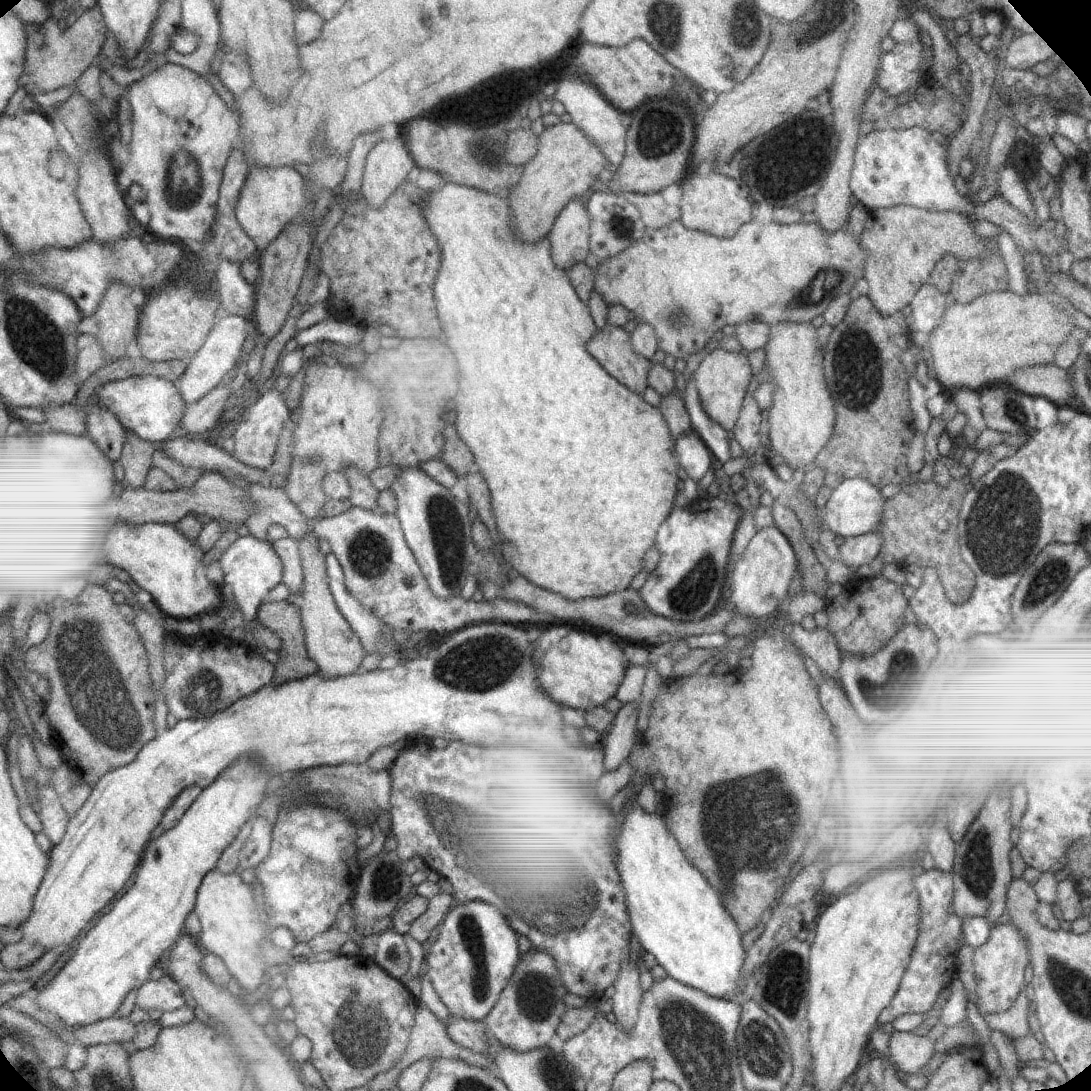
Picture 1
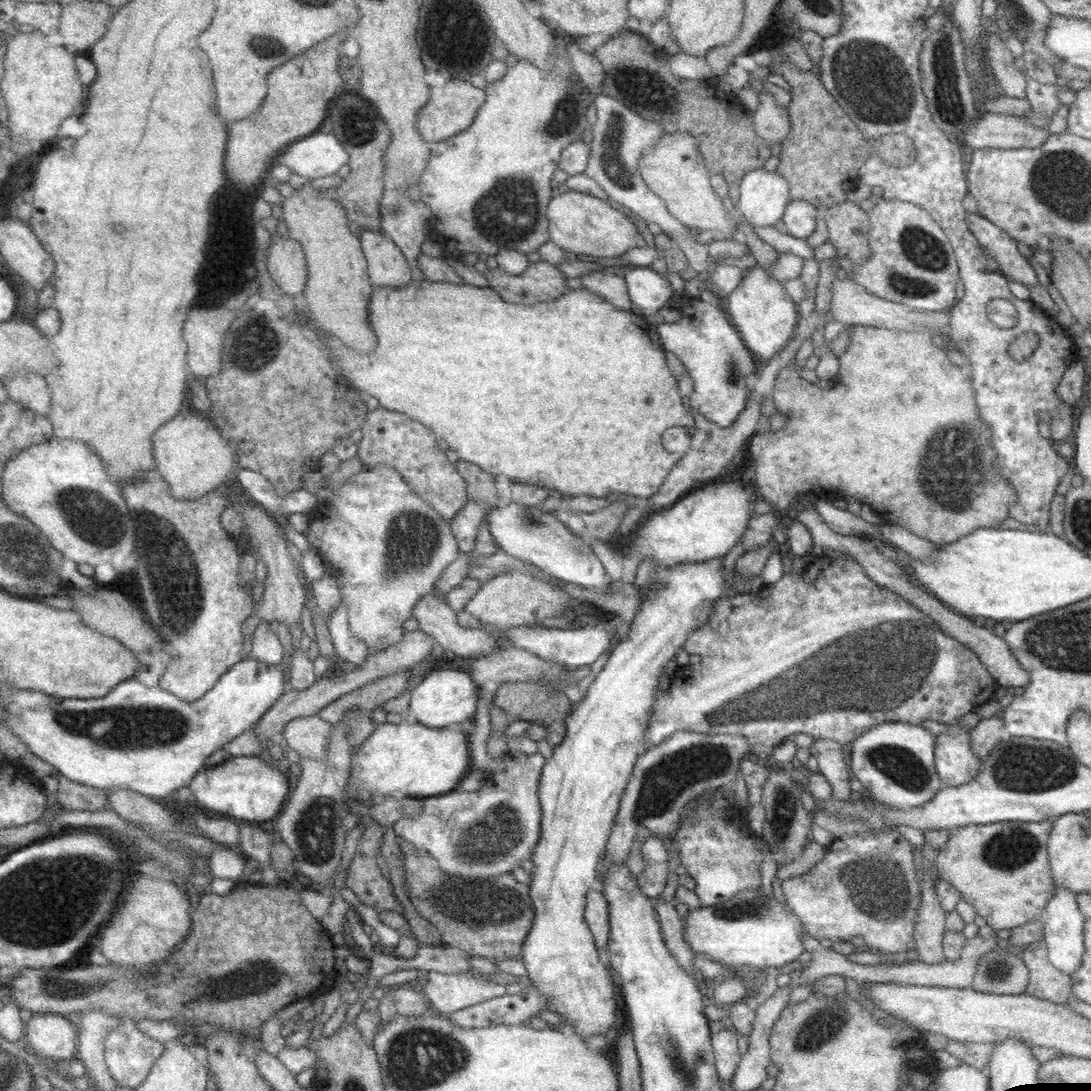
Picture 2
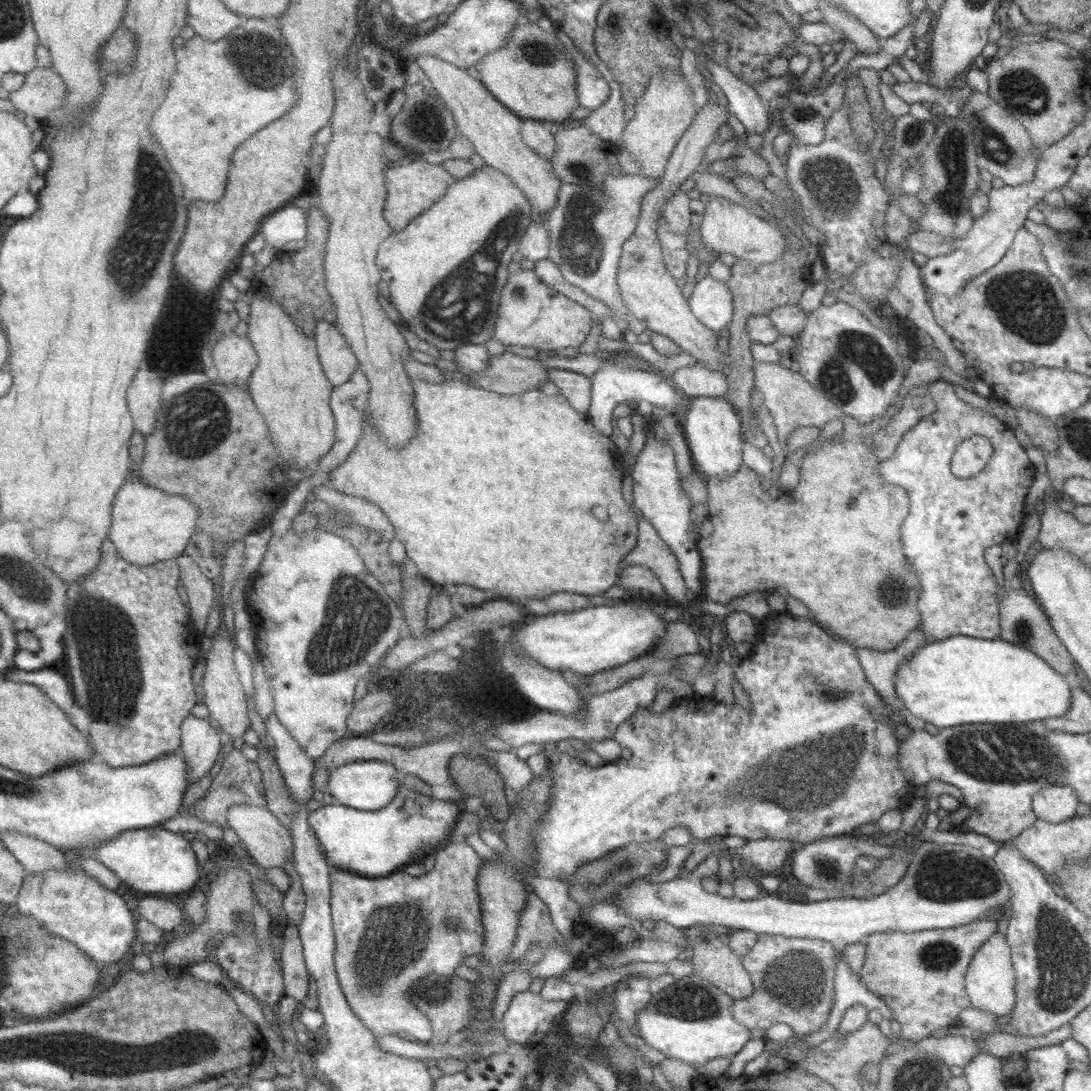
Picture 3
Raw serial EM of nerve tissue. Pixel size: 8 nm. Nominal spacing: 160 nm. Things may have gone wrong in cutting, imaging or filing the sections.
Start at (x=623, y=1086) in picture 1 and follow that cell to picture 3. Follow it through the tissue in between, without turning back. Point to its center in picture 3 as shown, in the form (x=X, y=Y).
(x=1062, y=961)

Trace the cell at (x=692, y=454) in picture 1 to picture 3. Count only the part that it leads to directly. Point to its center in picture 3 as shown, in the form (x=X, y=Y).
(x=610, y=385)

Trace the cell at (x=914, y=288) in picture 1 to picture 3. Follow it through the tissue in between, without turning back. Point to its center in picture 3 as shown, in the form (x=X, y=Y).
(x=533, y=75)

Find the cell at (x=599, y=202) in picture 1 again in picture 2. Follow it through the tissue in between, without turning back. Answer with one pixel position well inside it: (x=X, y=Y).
(x=403, y=220)

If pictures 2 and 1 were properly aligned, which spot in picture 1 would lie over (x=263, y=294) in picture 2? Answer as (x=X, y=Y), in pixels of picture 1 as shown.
(x=462, y=176)

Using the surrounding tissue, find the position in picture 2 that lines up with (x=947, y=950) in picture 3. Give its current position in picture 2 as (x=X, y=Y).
(x=1026, y=840)

